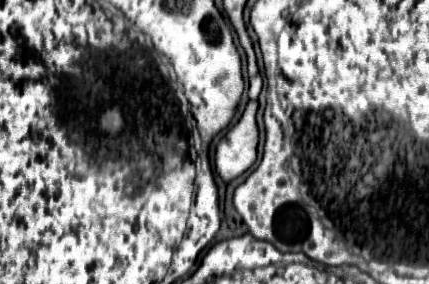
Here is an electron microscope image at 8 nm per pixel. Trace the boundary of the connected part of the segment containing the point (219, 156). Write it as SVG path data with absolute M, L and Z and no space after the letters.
M248 102L238 124L234 124L216 146L216 172L224 182L230 182L244 174L256 162L258 126L256 126L258 102Z

